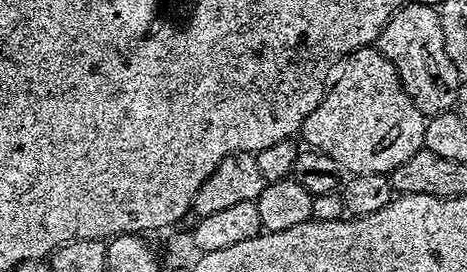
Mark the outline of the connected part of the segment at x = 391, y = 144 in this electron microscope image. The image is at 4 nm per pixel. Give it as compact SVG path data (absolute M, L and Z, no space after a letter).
M373 45L352 51L342 59L341 70L342 75L333 79L320 104L304 120L301 141L309 149L332 156L347 175L376 172L389 176L424 149L427 115L412 104L396 68Z

